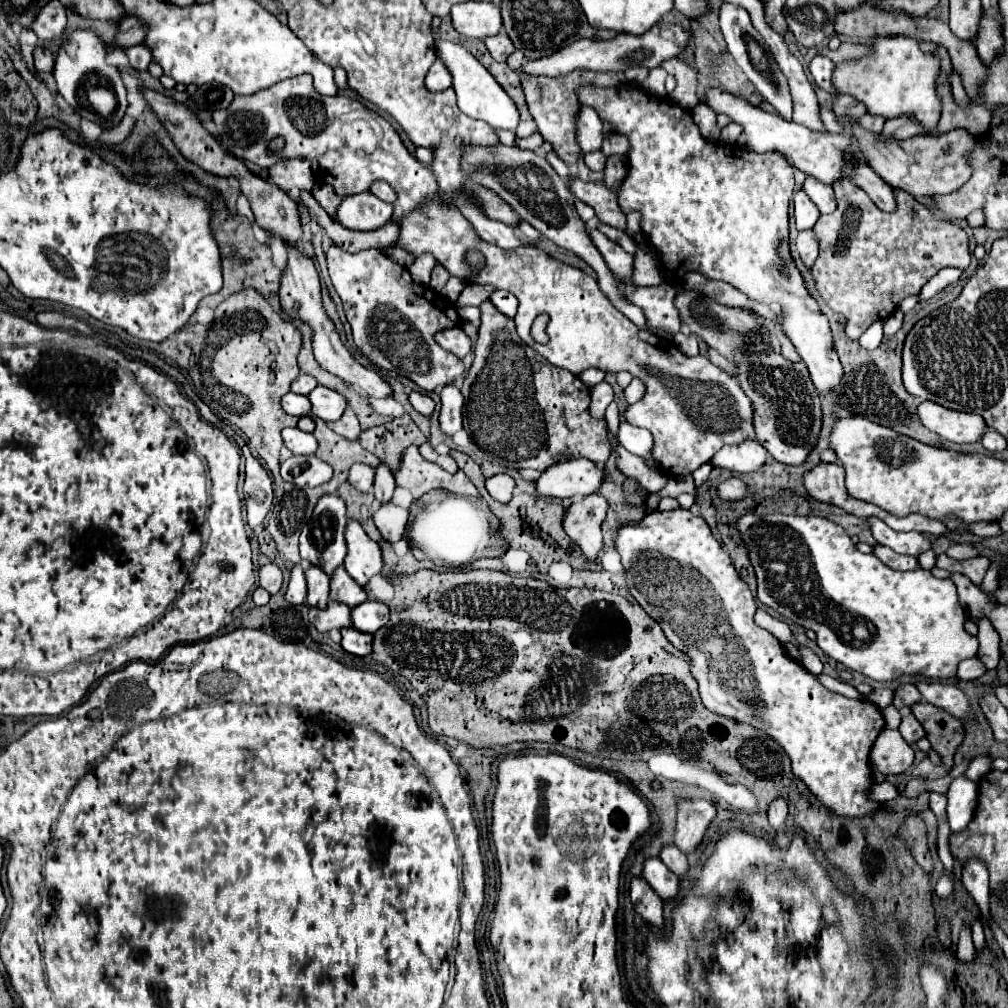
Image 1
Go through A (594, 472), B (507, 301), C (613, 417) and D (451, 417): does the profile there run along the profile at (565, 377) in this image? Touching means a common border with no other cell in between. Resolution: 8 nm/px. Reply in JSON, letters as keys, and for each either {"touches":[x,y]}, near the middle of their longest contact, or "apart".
{"A":{"touches":[574,458]},"B":{"touches":[499,310]},"C":{"touches":[606,424]},"D":{"touches":[462,408]}}

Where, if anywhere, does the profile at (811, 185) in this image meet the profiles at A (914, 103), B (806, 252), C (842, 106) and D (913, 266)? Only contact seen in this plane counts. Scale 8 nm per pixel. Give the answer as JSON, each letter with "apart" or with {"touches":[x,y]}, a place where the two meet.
{"A":"apart","B":"apart","C":"apart","D":{"touches":[835,201]}}

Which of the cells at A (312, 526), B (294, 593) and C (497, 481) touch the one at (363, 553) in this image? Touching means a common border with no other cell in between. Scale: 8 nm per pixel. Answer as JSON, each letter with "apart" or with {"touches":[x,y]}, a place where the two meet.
{"A":{"touches":[346,542]},"B":"apart","C":"apart"}

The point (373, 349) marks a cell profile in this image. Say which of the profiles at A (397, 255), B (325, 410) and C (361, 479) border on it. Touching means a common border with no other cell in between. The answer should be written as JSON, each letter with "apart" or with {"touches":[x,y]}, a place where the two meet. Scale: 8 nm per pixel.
{"A":{"touches":[392,259]},"B":"apart","C":"apart"}

